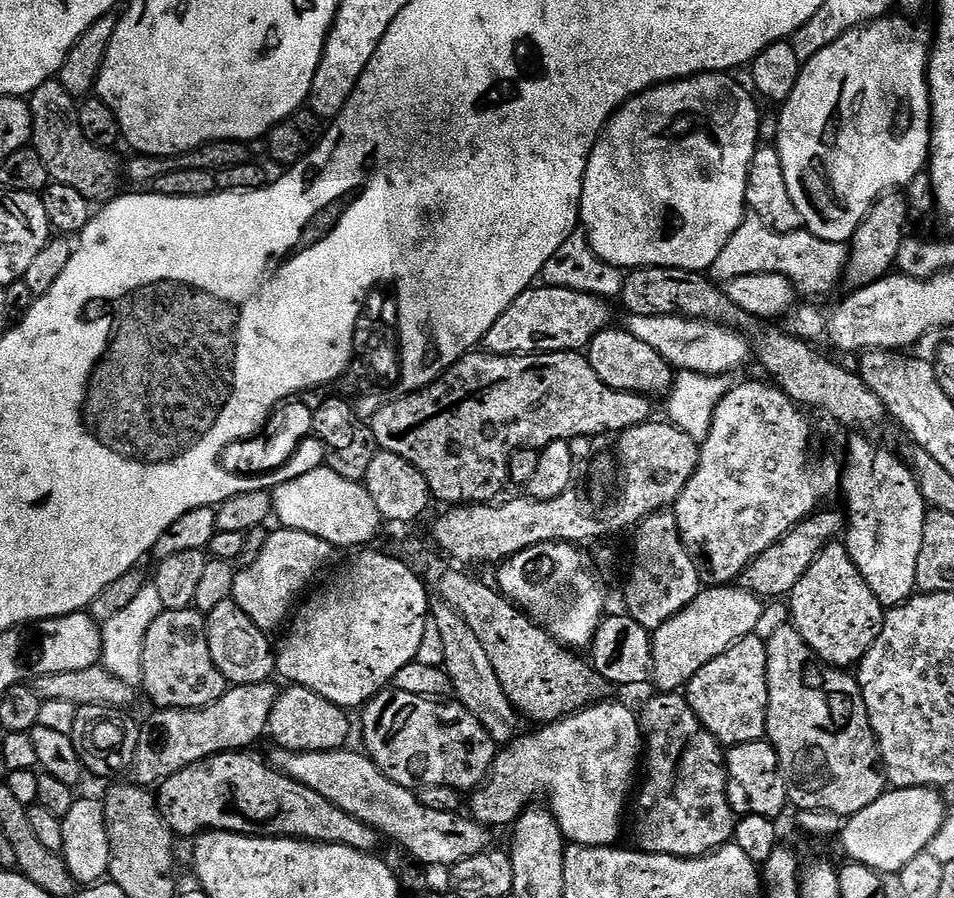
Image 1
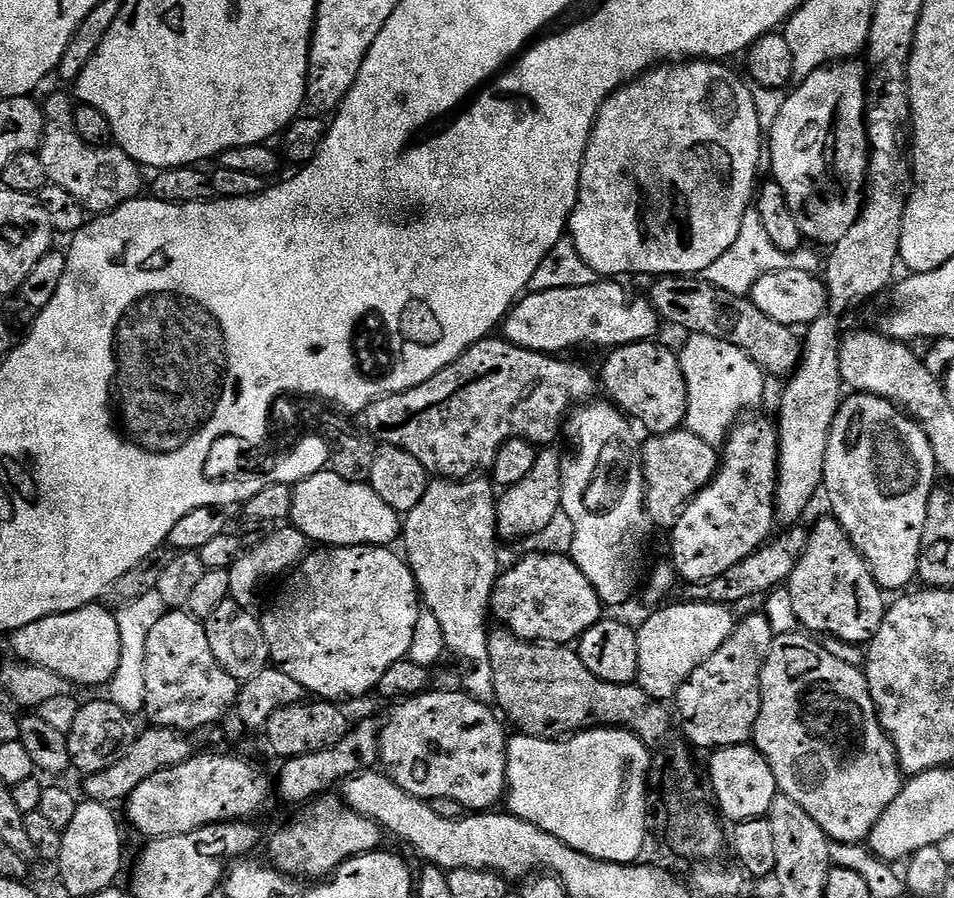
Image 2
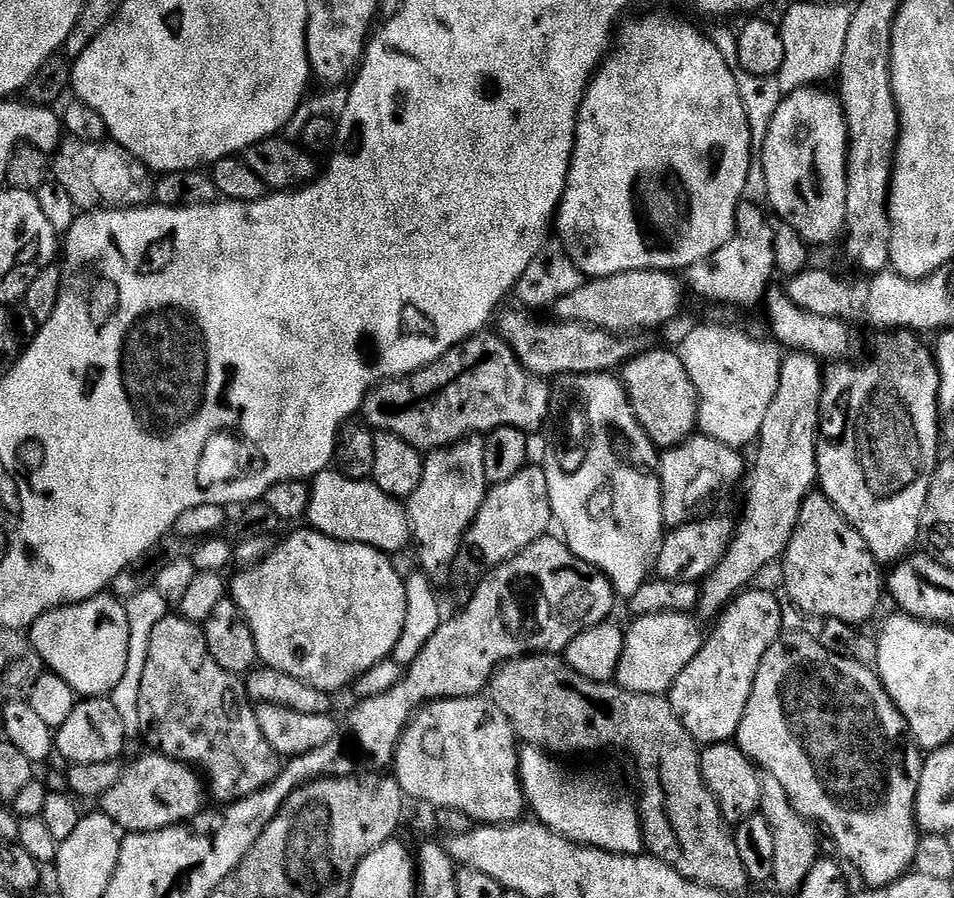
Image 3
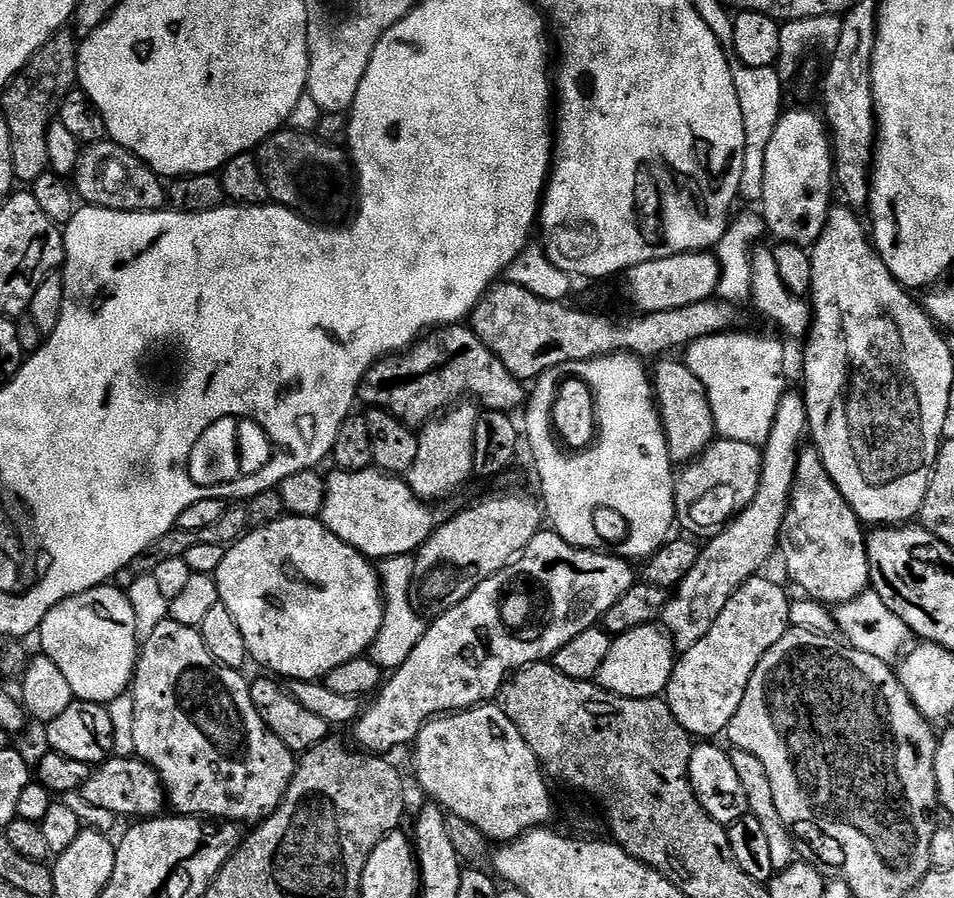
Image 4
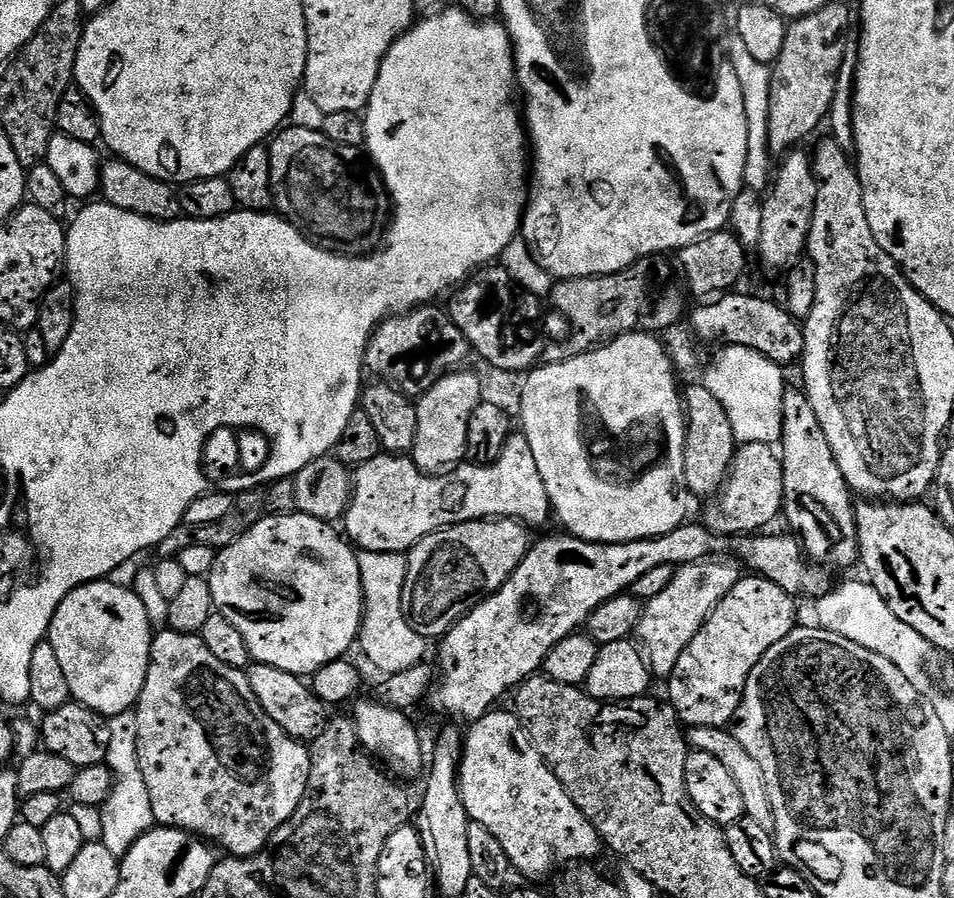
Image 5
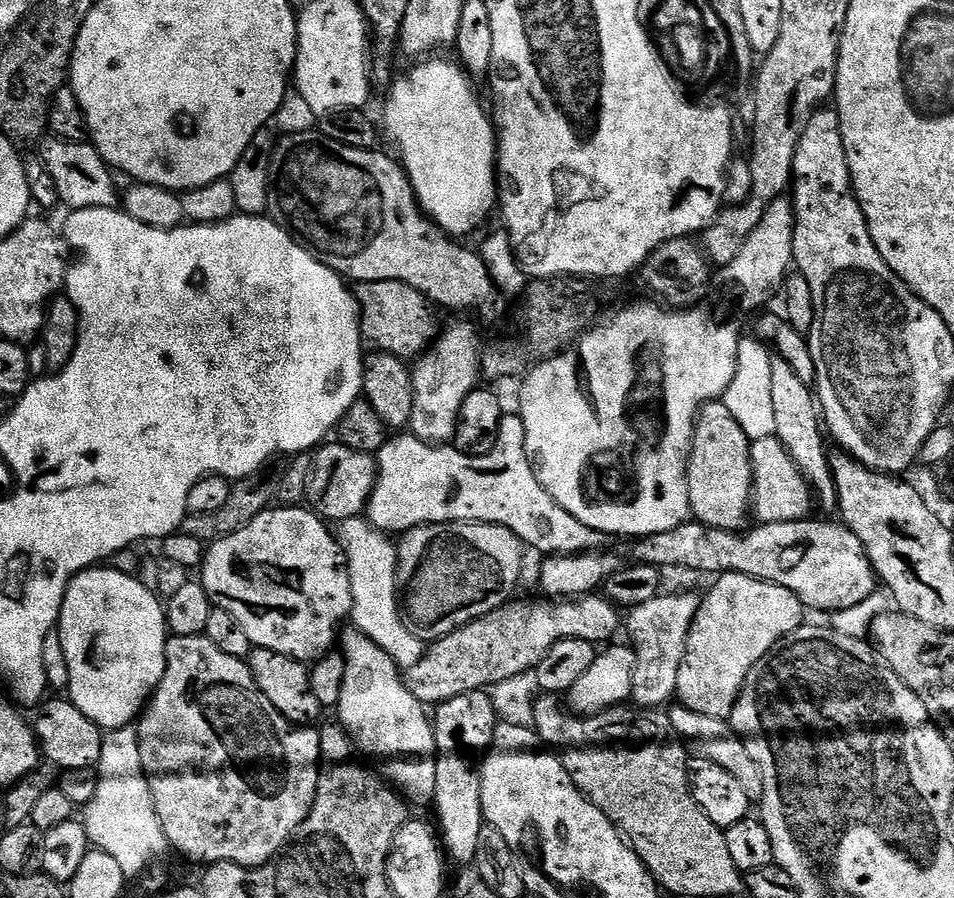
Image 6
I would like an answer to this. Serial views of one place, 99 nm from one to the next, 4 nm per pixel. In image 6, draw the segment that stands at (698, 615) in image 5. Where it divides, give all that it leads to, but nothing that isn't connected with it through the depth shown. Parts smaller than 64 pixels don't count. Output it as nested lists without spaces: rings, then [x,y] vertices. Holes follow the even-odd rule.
[[[676,592],[673,596],[667,596],[667,594],[661,594],[655,596],[654,598],[650,598],[650,602],[642,602],[642,606],[638,606],[637,608],[631,609],[627,613],[626,616],[626,632],[628,628],[628,636],[632,641],[630,641],[630,647],[632,652],[636,656],[636,661],[634,662],[634,670],[632,671],[632,694],[630,697],[631,703],[635,705],[637,708],[654,708],[657,710],[663,709],[665,705],[675,697],[676,687],[678,686],[678,666],[682,666],[682,658],[684,657],[684,643],[686,642],[686,638],[690,634],[690,626],[694,622],[694,618],[698,614],[698,610],[700,609],[701,597],[699,595],[695,596],[692,592]]]

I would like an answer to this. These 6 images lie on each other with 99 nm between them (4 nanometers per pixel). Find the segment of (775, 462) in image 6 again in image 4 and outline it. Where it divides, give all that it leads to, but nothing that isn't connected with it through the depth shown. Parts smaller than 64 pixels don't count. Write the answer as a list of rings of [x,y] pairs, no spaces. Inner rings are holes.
[[[717,438],[711,447],[676,476],[676,515],[689,537],[717,536],[744,512],[758,494],[764,470],[763,451],[755,444]]]

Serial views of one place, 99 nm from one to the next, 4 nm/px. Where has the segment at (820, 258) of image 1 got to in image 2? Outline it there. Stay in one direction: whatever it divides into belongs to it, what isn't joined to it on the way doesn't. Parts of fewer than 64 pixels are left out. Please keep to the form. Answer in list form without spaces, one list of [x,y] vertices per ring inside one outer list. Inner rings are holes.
[[[756,210],[745,211],[744,217],[740,220],[740,229],[738,238],[734,238],[734,246],[722,254],[722,258],[710,262],[706,270],[702,273],[702,279],[718,286],[718,290],[726,290],[729,294],[738,294],[739,296],[748,296],[752,291],[754,282],[762,278],[764,272],[773,272],[783,268],[797,268],[807,272],[819,273],[822,268],[822,256],[816,252],[811,252],[808,246],[800,248],[799,251],[784,253],[770,242],[770,237],[766,234],[766,228],[762,224],[762,218]]]

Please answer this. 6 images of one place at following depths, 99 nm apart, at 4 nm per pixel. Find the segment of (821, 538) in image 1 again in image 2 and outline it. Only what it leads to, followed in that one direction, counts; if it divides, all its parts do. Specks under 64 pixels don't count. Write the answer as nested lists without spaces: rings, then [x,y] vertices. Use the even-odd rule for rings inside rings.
[[[788,526],[783,529],[784,533],[773,535],[754,554],[742,558],[742,562],[737,562],[726,570],[726,574],[718,574],[718,578],[710,578],[706,582],[697,584],[684,584],[683,599],[697,604],[726,604],[737,606],[743,600],[748,600],[751,596],[760,596],[763,592],[768,592],[771,588],[783,585],[790,578],[794,566],[798,564],[798,558],[802,556],[808,541],[809,529],[801,526]]]

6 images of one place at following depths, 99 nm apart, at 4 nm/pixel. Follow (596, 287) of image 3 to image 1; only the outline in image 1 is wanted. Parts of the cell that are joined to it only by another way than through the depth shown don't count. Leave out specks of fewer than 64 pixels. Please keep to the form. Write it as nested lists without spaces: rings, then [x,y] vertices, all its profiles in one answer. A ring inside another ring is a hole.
[[[533,286],[514,298],[510,306],[490,326],[482,344],[496,356],[515,356],[538,352],[580,352],[589,342],[609,327],[612,312],[607,299],[582,294],[578,290],[562,290],[547,286]]]

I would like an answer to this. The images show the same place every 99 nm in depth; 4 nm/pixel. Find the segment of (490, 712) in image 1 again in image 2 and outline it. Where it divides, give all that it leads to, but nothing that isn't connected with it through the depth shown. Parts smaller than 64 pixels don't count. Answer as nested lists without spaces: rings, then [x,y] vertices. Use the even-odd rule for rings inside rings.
[[[487,475],[466,480],[436,478],[429,483],[422,502],[402,520],[403,555],[412,568],[423,607],[438,618],[445,649],[460,663],[463,691],[478,702],[496,704],[494,670],[490,670],[490,609],[492,591],[502,563],[496,549],[497,489]]]

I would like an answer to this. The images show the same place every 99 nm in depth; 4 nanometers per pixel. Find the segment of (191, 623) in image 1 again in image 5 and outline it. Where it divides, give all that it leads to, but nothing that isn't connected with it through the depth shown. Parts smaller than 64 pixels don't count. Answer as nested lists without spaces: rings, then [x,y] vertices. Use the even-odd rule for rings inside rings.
[[[160,630],[153,635],[150,666],[146,674],[146,682],[142,686],[142,694],[136,702],[134,715],[138,726],[138,766],[142,770],[146,790],[150,790],[153,821],[159,827],[181,828],[183,832],[199,836],[201,840],[206,840],[213,846],[219,846],[221,849],[224,847],[229,857],[251,858],[257,856],[268,845],[272,835],[290,819],[294,810],[298,810],[308,785],[311,751],[301,741],[287,736],[282,726],[278,726],[278,722],[270,719],[266,710],[258,706],[258,698],[254,698],[254,690],[250,690],[247,675],[239,668],[231,668],[218,662],[218,658],[214,658],[214,654],[206,650],[206,642],[199,634],[191,636],[171,630]]]

